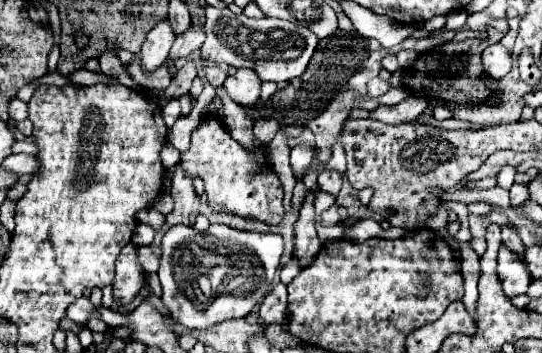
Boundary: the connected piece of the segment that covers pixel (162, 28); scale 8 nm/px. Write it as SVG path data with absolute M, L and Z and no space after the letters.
M168 19L158 21L158 25L148 33L148 37L142 45L142 51L140 51L142 67L152 71L158 65L162 65L168 57L168 51L172 47L172 43L174 43L174 31L172 31Z

